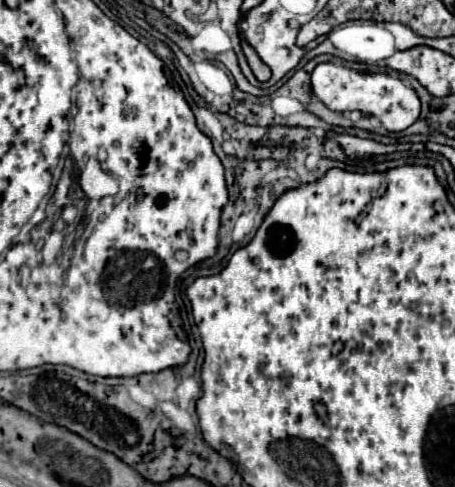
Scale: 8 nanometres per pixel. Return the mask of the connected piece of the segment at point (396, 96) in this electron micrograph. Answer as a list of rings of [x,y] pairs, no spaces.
[[[319,64],[311,74],[311,88],[313,88],[313,94],[329,110],[367,112],[371,116],[377,116],[389,132],[401,132],[401,130],[409,128],[419,118],[419,110],[421,110],[415,90],[411,86],[407,86],[403,80],[393,78],[389,74],[363,74],[363,72],[355,72],[347,66]]]

